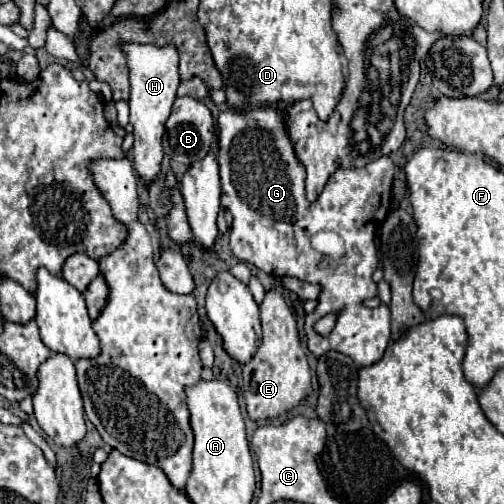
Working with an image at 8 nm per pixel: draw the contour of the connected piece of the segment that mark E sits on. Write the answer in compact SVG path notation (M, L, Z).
M266 290L266 296L260 304L262 320L262 344L258 352L244 364L244 398L246 410L252 420L266 420L288 412L298 402L302 402L312 390L310 384L310 366L306 352L302 348L298 326L292 308L286 304L284 296L278 290Z

